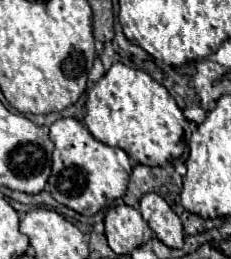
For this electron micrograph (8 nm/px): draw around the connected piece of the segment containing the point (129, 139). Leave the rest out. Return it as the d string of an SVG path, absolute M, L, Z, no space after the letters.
M115 62L109 68L109 72L99 82L95 82L95 86L87 94L85 108L87 108L87 114L83 122L99 142L107 146L123 148L131 160L135 160L137 164L145 164L145 166L165 166L177 160L186 149L185 134L191 134L189 121L179 106L175 104L167 88L161 86L157 80L153 80L147 72L129 68L121 62Z

